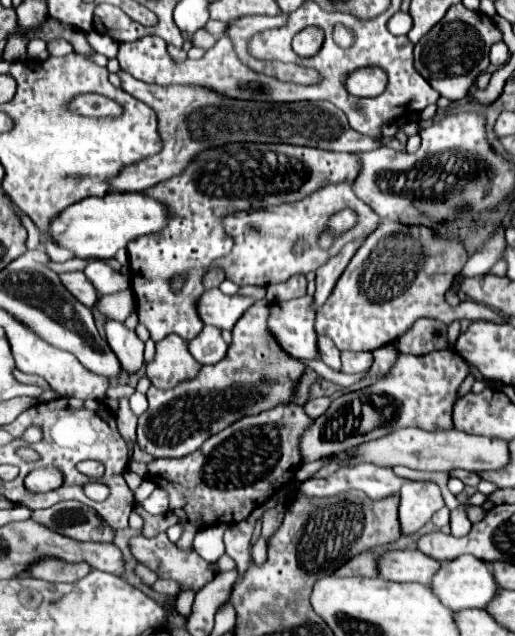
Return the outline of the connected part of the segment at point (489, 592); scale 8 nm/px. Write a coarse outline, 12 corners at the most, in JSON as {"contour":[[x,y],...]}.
{"contour":[[474,556],[442,562],[430,588],[454,612],[486,608],[492,568]]}

